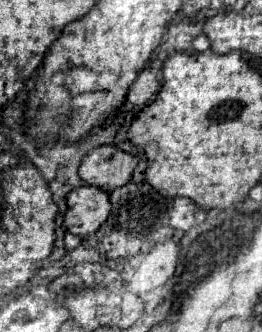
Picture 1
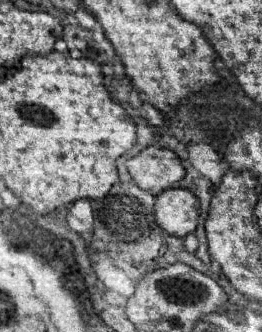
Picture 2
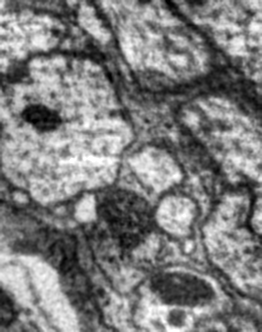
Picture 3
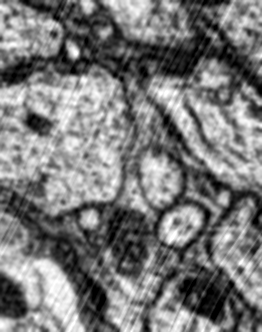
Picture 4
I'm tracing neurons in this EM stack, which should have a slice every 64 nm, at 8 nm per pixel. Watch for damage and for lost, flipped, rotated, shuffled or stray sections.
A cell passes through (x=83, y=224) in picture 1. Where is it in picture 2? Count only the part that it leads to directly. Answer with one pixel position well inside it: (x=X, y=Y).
(x=176, y=209)

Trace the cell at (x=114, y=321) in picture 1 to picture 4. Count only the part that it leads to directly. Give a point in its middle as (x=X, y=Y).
(x=187, y=309)

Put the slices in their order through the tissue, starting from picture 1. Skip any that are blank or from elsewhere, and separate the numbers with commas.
1, 2, 3, 4

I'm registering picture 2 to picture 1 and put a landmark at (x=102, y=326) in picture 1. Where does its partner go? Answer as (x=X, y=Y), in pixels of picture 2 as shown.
(x=159, y=326)

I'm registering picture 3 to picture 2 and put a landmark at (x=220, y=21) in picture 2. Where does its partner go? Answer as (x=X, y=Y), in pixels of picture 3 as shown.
(x=223, y=23)

